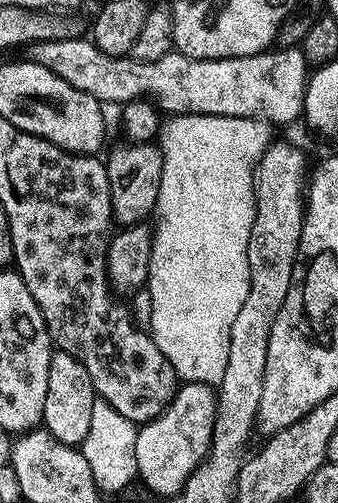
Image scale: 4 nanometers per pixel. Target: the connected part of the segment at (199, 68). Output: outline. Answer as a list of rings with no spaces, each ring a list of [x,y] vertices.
[[[91,38],[42,40],[30,47],[31,62],[50,69],[62,81],[74,85],[74,89],[82,89],[82,93],[90,93],[102,105],[117,103],[123,105],[132,99],[154,97],[154,101],[169,116],[177,115],[210,115],[222,117],[238,117],[239,119],[262,119],[269,125],[276,123],[292,123],[304,113],[304,94],[308,88],[310,64],[304,58],[300,47],[285,47],[261,51],[259,55],[234,57],[233,59],[192,59],[178,50],[167,51],[158,61],[139,63],[131,57],[107,55],[102,53]]]

